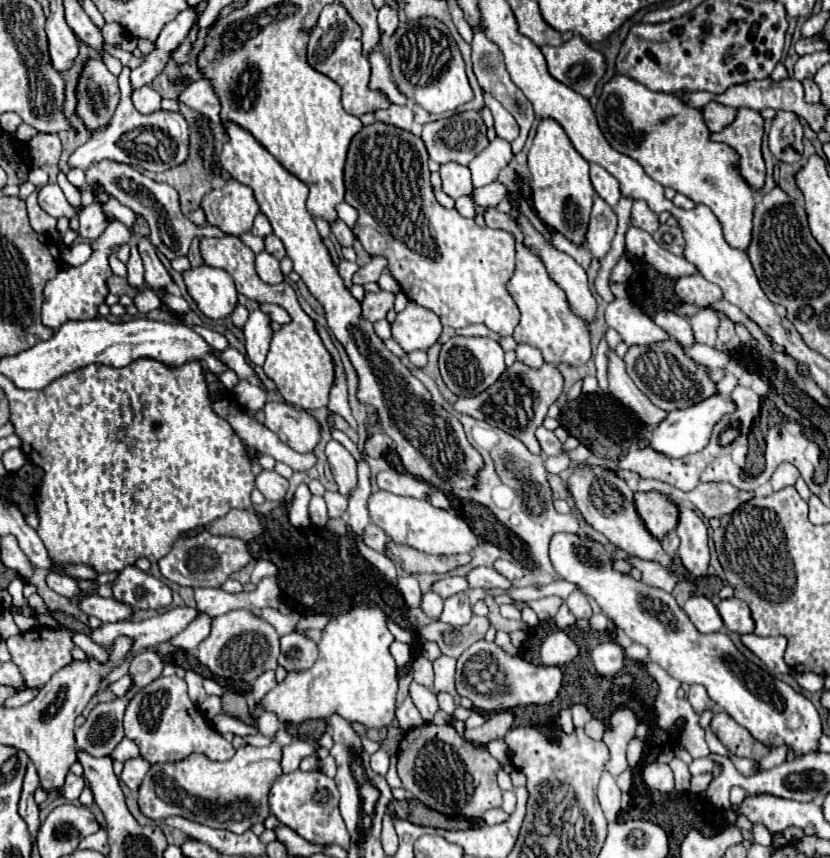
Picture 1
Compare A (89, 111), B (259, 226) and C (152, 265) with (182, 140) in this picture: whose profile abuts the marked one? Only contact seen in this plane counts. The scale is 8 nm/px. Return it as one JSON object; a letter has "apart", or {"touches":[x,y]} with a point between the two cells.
{"A":{"touches":[115,108]},"B":"apart","C":"apart"}

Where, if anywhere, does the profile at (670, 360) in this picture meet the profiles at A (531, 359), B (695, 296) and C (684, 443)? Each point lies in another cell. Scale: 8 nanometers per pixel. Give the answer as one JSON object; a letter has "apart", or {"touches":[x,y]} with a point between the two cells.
{"A":"apart","B":"apart","C":{"touches":[693,404]}}

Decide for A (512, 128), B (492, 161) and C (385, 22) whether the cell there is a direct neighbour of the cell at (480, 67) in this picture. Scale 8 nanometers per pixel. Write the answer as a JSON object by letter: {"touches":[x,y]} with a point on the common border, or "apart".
{"A":{"touches":[508,112]},"B":{"touches":[510,149]},"C":"apart"}

